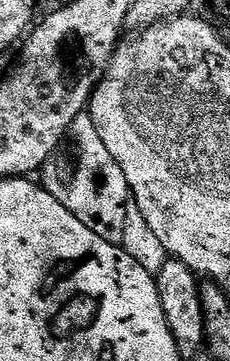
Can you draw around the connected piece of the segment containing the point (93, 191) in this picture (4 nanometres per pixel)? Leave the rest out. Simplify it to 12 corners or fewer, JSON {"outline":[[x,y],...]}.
{"outline":[[87,111],[69,139],[73,177],[52,159],[40,186],[93,235],[120,246],[131,197]]}

